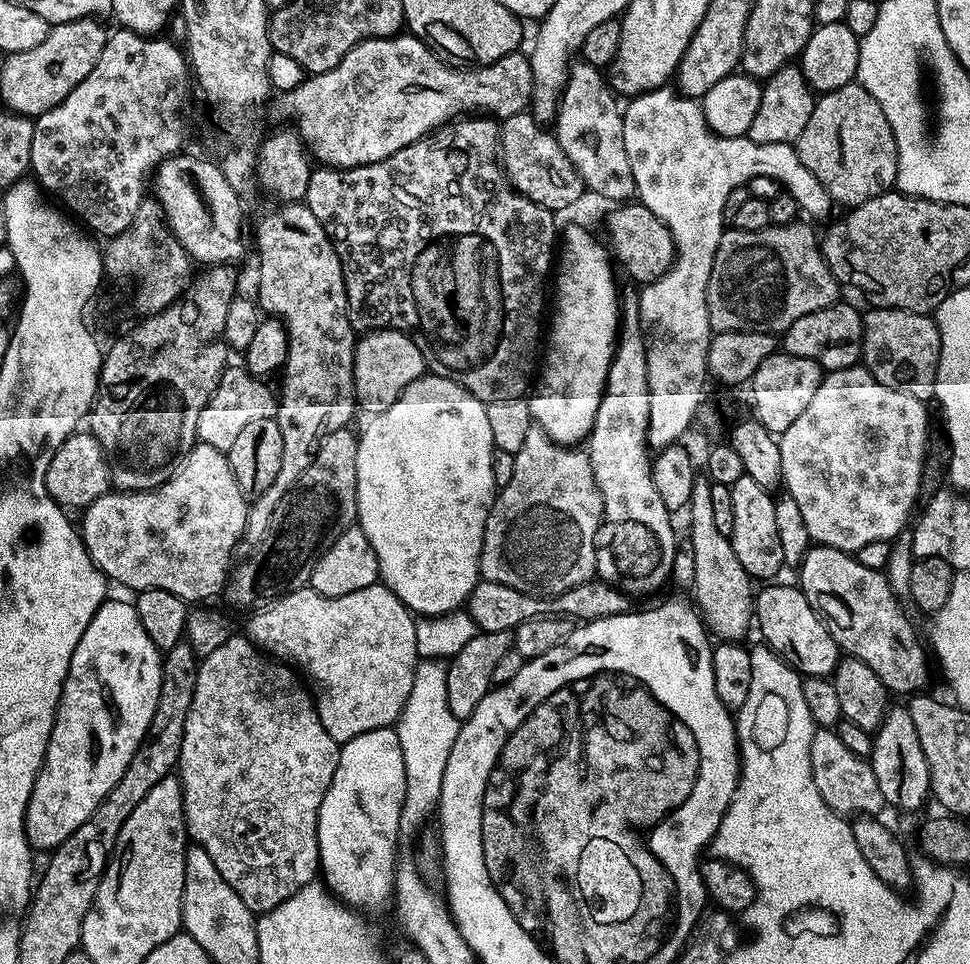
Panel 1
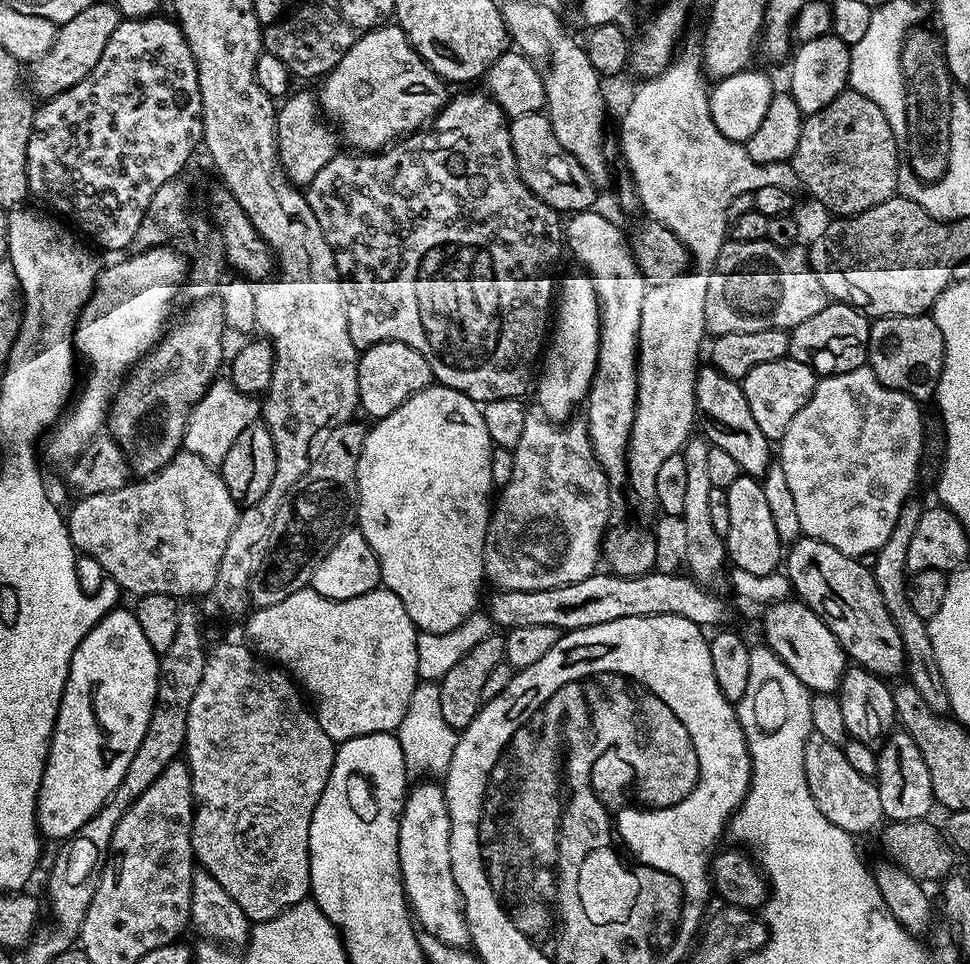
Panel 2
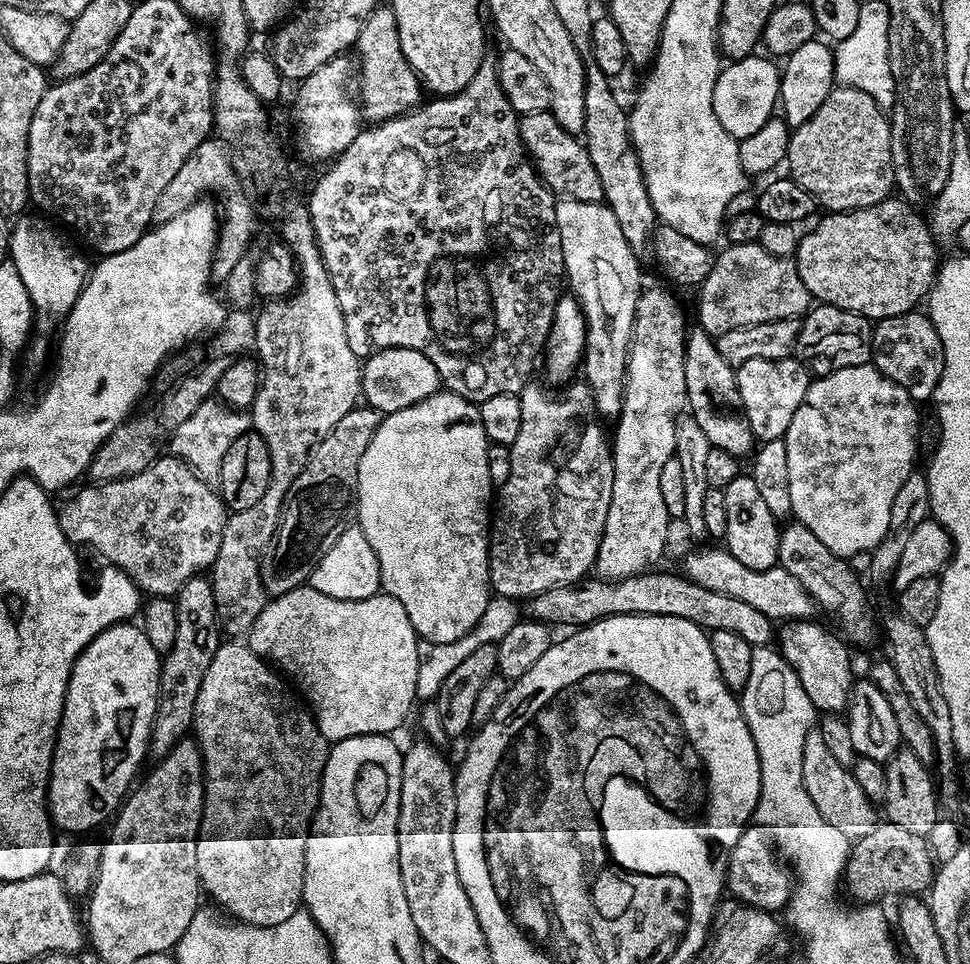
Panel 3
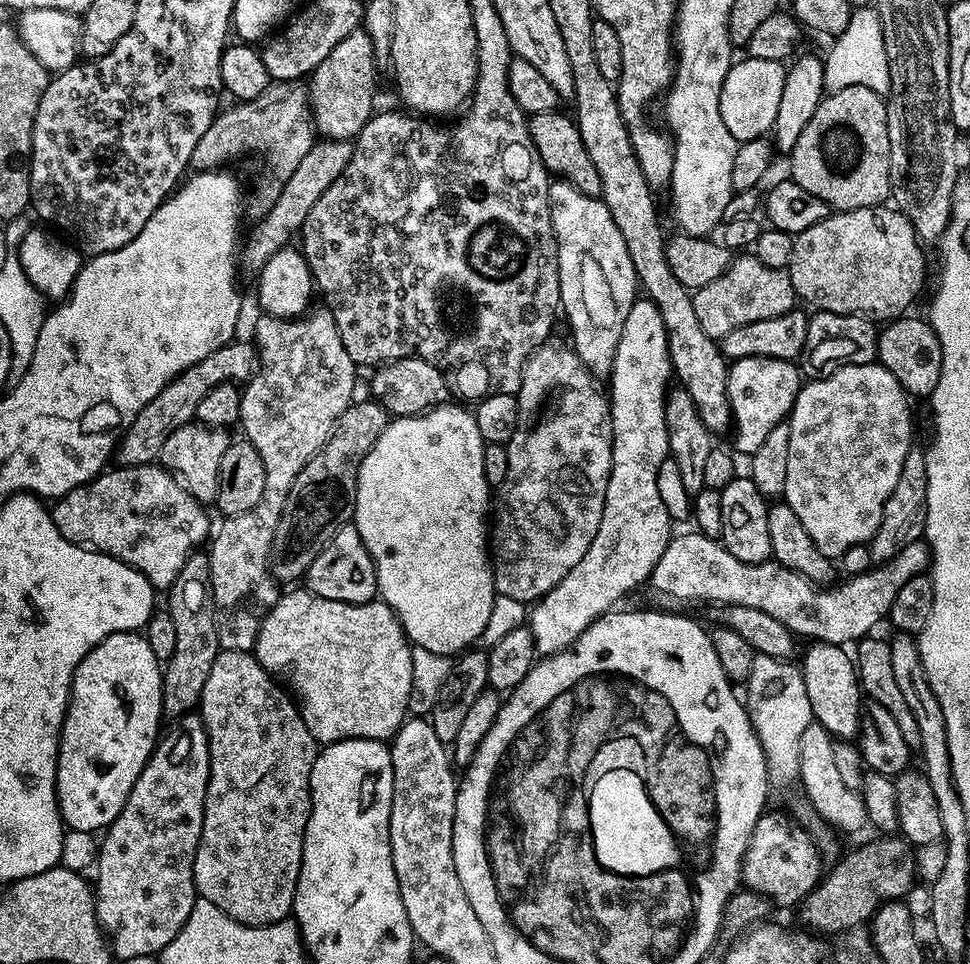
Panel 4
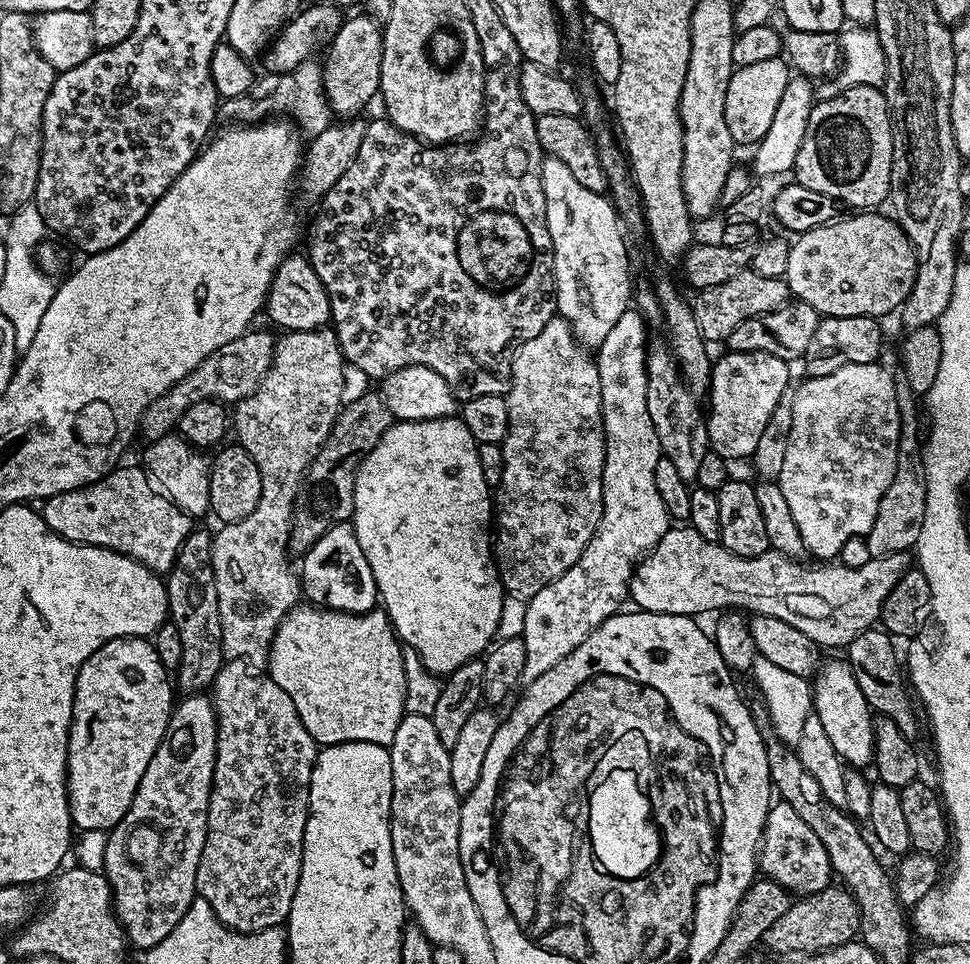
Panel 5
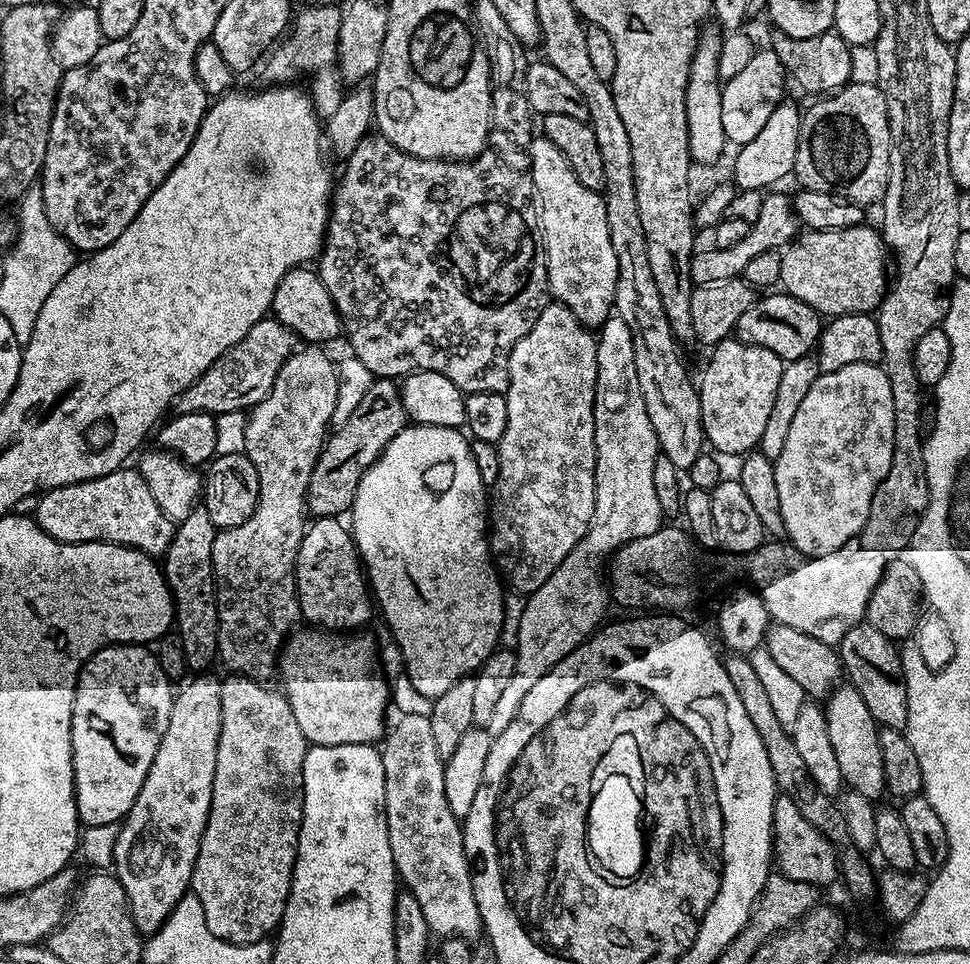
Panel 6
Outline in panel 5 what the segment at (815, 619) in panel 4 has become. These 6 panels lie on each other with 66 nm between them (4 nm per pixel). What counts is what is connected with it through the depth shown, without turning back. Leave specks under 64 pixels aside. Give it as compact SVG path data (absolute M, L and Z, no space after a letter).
M672 526L656 544L654 554L637 567L630 585L630 596L640 603L637 605L645 612L670 612L673 616L689 618L695 617L695 612L712 612L715 608L747 610L752 614L778 618L794 626L794 630L802 630L802 634L820 645L821 649L843 649L858 633L879 621L890 590L909 571L910 556L908 552L892 552L888 556L871 558L858 569L843 566L807 568L796 563L800 562L775 550L766 551L761 556L733 556L723 544L698 534L690 526Z

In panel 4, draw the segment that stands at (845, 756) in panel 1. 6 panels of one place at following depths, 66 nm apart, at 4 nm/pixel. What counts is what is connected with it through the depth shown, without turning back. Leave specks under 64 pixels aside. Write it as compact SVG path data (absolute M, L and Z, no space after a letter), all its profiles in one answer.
M813 722L802 730L798 758L800 759L799 787L804 787L804 796L812 803L812 808L832 827L840 832L856 832L859 828L869 827L866 806L862 802L859 791L844 781L840 773L840 764L836 761L836 748L834 738L825 728Z

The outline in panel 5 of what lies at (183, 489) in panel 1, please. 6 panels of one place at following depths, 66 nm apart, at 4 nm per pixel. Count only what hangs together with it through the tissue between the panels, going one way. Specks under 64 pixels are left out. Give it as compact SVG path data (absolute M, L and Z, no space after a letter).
M124 467L113 468L107 476L83 488L47 497L43 501L42 519L47 528L63 540L111 548L138 561L151 572L167 574L172 571L189 532L193 531L193 521L171 499L152 493L153 485L143 467Z

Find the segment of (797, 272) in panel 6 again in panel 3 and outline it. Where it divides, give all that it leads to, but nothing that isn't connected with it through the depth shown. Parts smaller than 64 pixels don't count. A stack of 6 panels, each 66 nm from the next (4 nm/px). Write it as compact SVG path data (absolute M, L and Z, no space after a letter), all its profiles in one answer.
M889 198L878 202L874 206L866 206L865 208L856 208L852 212L828 212L821 215L815 221L816 229L813 232L805 231L800 238L800 245L795 254L796 269L798 270L798 278L802 278L802 282L806 286L806 290L812 293L813 297L821 304L829 304L830 306L838 306L842 310L850 310L856 312L859 316L868 317L869 321L875 322L878 320L885 320L891 316L897 316L903 312L913 311L917 307L916 304L925 299L928 293L932 291L934 283L934 264L932 268L932 259L936 256L937 241L932 235L932 230L927 219L924 220L919 216L917 209L913 205L905 202L900 198Z

